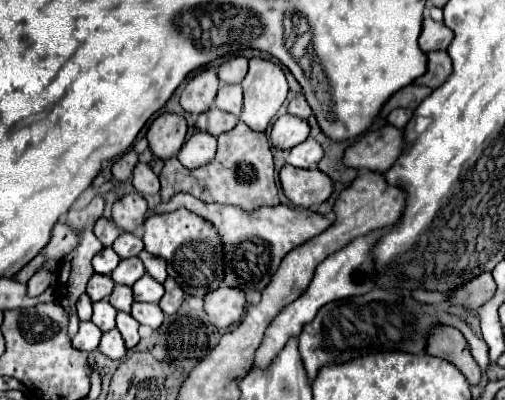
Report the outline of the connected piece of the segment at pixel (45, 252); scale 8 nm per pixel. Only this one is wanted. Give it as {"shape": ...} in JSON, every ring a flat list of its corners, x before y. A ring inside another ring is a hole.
{"shape":[[59,221,53,227,53,235,51,241,41,249,41,253,37,255,37,263,45,263,49,259,63,259,67,253,71,253,77,247,77,233,73,233,71,229,67,229,67,225,63,221]]}

